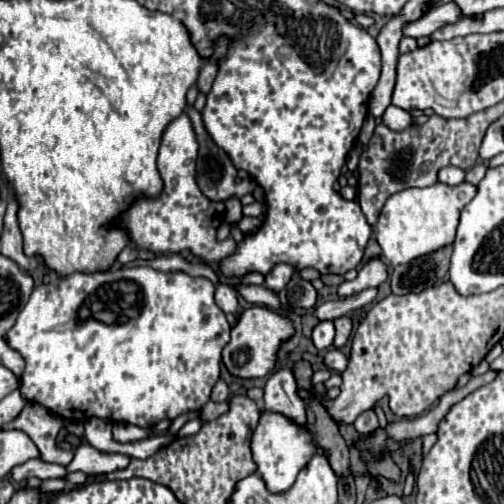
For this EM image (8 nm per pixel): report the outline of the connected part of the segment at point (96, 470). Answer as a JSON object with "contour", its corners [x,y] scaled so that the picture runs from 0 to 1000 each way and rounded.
{"contour":[[[171,873],[163,885],[151,889],[151,905],[135,933],[159,933],[171,940],[218,940],[230,933],[250,929],[258,917],[246,901],[202,901],[190,889],[183,889]]]}

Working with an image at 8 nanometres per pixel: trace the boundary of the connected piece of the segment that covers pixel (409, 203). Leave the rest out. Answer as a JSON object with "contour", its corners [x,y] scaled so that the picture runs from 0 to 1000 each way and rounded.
{"contour":[[[865,361],[845,373],[806,373],[798,381],[786,381],[766,397],[746,440],[746,476],[758,492],[758,508],[774,524],[790,528],[897,484],[913,421],[940,389],[944,369],[933,361],[917,361],[909,369]]]}

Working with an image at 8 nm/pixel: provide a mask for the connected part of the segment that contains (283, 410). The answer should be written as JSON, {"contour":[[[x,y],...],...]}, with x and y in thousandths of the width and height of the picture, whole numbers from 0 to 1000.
{"contour":[[[552,734],[536,742],[528,766],[524,766],[524,813],[528,817],[552,817],[567,825],[571,833],[583,833],[583,841],[607,845],[607,813],[603,798],[587,782],[587,754],[575,734]]]}

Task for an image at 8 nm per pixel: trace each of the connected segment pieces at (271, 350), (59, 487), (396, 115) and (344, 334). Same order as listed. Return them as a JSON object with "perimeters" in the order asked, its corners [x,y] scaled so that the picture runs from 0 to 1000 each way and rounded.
{"perimeters":[[[[500,607],[480,619],[468,647],[460,651],[460,675],[448,683],[448,690],[440,698],[440,714],[452,730],[452,738],[464,746],[476,746],[476,750],[532,746],[548,730],[548,718],[552,718],[548,706],[552,706],[560,679],[579,671],[583,659],[587,659],[583,643],[571,627],[563,627],[548,615],[536,615],[528,607]]],[[[87,952],[83,960],[79,960],[79,980],[95,980],[95,976],[123,976],[123,972],[131,972],[135,968],[135,956],[131,952]]],[[[770,210],[770,218],[762,222],[758,230],[758,242],[774,254],[774,258],[786,258],[786,262],[798,262],[802,254],[810,254],[817,246],[817,230],[798,218],[798,214],[786,214],[786,210]]],[[[675,627],[675,631],[663,635],[663,647],[667,647],[663,687],[667,687],[667,690],[679,690],[679,687],[690,679],[694,663],[698,663],[698,635],[694,635],[690,627]]]]}

